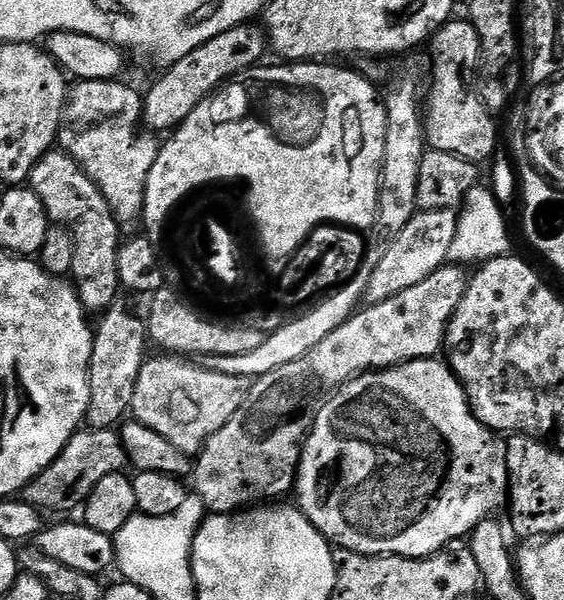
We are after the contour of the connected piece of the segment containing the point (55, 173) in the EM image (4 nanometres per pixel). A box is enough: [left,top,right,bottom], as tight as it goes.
[28,147,123,311]

